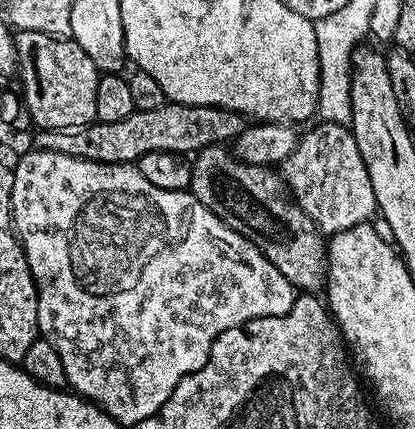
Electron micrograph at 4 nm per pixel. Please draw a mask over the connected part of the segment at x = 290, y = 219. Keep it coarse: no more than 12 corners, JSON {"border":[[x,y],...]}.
{"border":[[225,145],[189,193],[294,285],[326,284],[327,243],[277,169]]}

